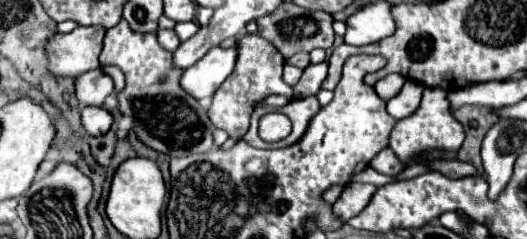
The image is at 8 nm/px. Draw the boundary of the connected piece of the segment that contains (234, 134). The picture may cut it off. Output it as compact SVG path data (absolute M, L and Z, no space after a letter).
M257 34L239 38L237 40L237 64L231 76L219 86L219 90L213 96L213 104L209 108L211 122L217 128L227 130L227 134L233 140L241 140L249 128L247 114L253 112L255 102L271 94L285 94L287 98L293 98L293 88L281 80L281 72L283 72L283 56L275 50L275 46L271 46L269 42L263 42L263 38L259 38Z

